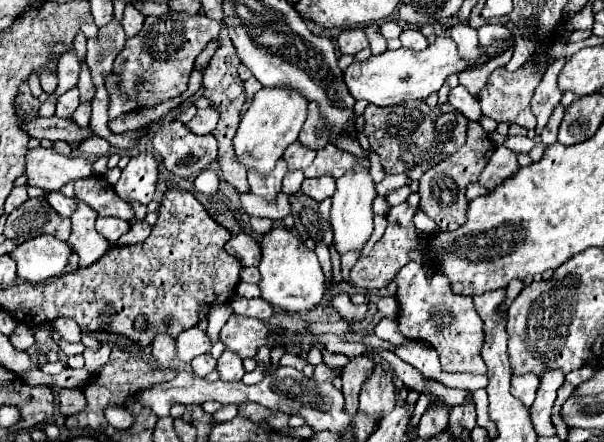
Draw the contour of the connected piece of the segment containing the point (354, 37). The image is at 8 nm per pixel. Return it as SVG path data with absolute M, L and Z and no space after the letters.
M359 27L357 29L345 29L345 31L341 31L337 43L339 43L339 51L345 53L345 55L357 55L361 49L369 47L365 31L359 29Z

